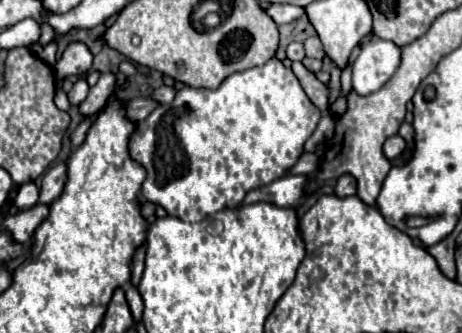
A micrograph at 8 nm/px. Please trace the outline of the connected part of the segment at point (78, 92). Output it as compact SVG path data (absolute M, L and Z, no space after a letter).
M82 77L82 79L78 79L76 83L74 83L74 87L72 87L72 91L68 93L68 99L70 99L70 103L72 105L80 105L84 99L86 99L86 95L88 95L88 83L86 83L86 79Z

